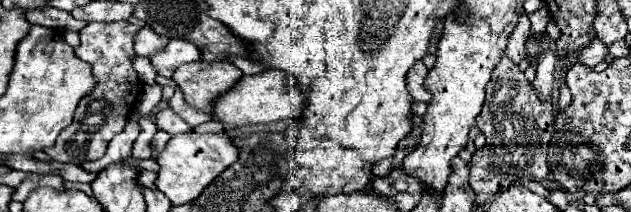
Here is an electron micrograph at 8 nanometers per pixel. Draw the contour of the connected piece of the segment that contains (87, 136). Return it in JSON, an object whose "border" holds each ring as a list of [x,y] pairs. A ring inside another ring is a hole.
{"border":[[[90,22],[84,30],[80,30],[82,44],[76,48],[76,56],[92,66],[96,88],[92,94],[82,98],[72,124],[58,136],[56,144],[52,148],[46,148],[46,154],[52,160],[72,162],[78,166],[88,160],[98,160],[106,154],[108,142],[128,124],[128,114],[134,106],[136,96],[140,94],[140,82],[132,70],[136,32],[138,26],[130,22]]]}

